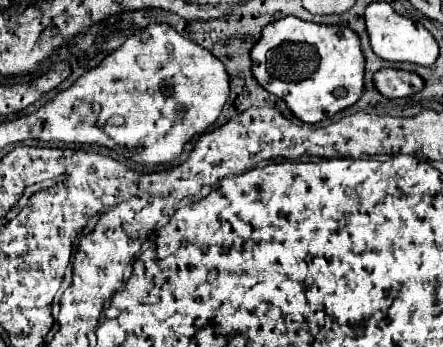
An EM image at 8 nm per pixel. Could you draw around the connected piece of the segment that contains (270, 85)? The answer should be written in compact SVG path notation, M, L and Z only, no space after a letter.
M295 16L265 26L251 50L253 76L271 94L287 102L289 110L307 124L317 124L353 106L363 94L365 56L359 34L347 26L305 22Z

